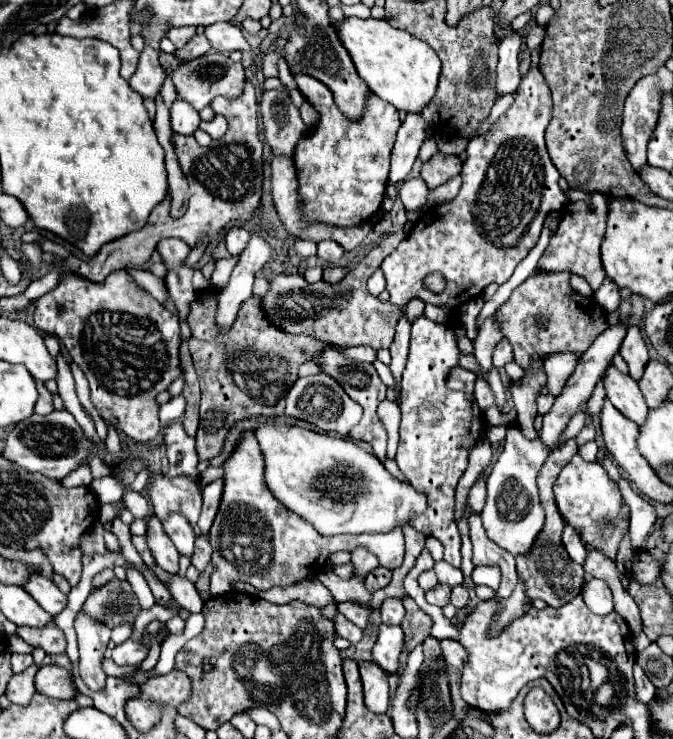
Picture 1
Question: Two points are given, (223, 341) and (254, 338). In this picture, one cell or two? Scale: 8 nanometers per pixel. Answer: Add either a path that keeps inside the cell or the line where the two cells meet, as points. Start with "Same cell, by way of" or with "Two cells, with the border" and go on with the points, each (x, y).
Same cell, by way of (233, 345)

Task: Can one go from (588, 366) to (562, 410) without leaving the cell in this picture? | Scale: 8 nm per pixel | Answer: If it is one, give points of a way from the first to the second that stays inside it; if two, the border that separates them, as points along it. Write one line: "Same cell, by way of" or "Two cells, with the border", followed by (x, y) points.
Same cell, by way of (575, 392)

